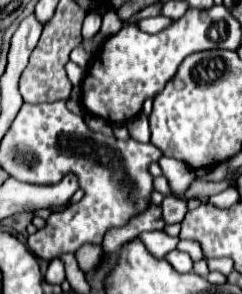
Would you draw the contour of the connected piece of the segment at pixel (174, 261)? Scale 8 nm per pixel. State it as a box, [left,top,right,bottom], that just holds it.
[166,251,192,273]

